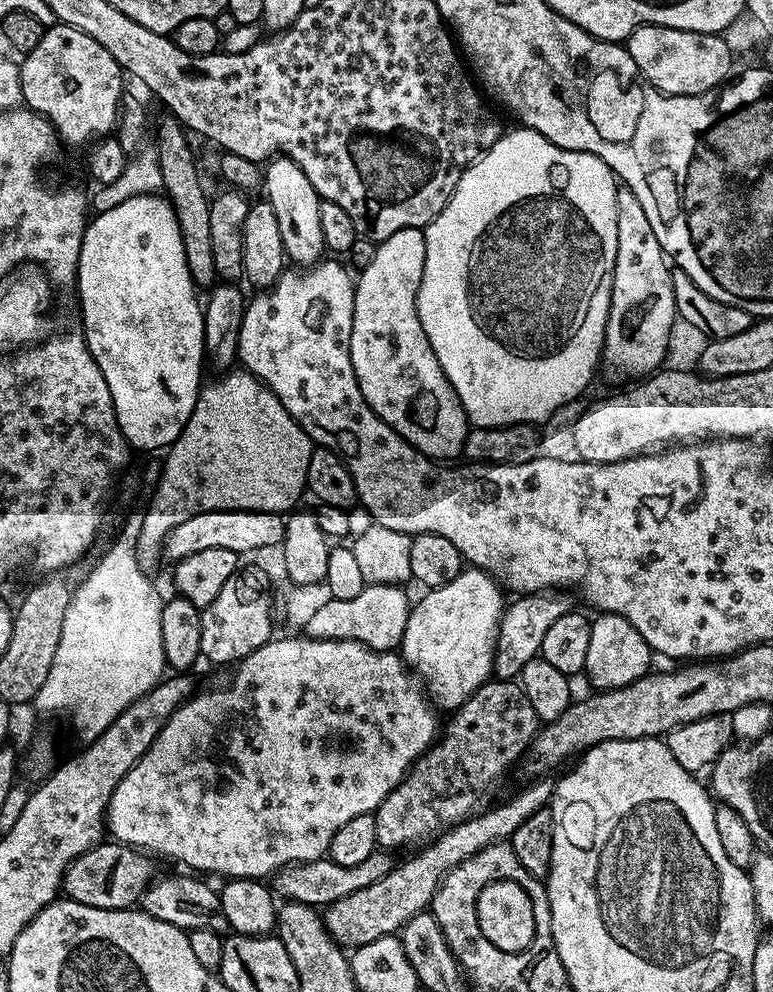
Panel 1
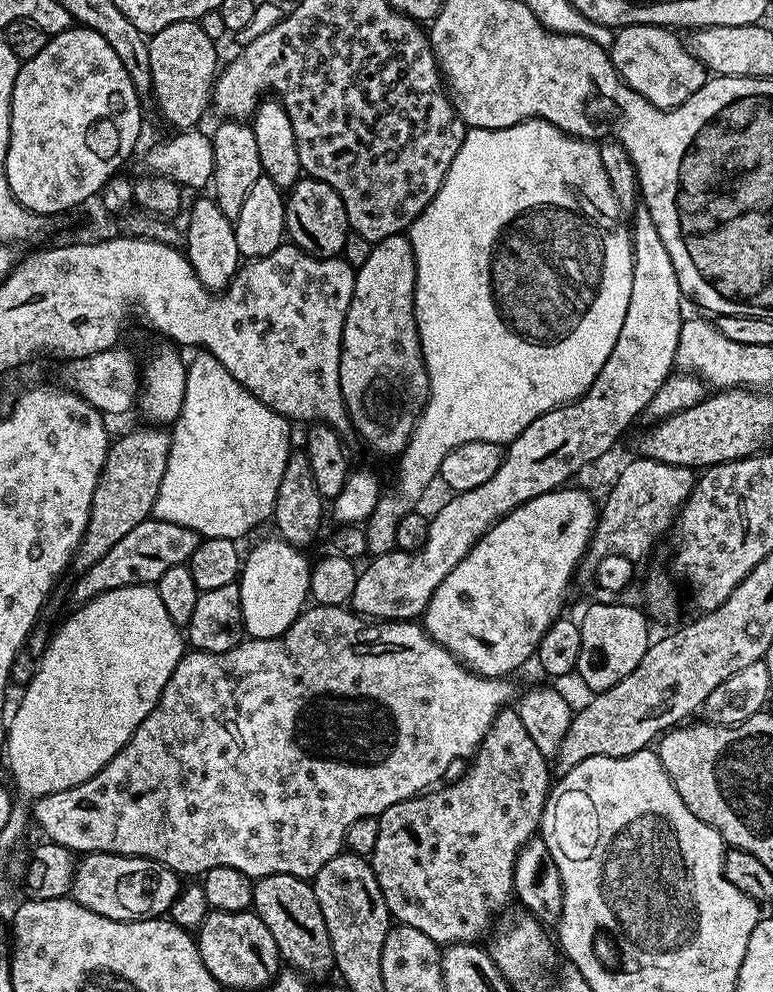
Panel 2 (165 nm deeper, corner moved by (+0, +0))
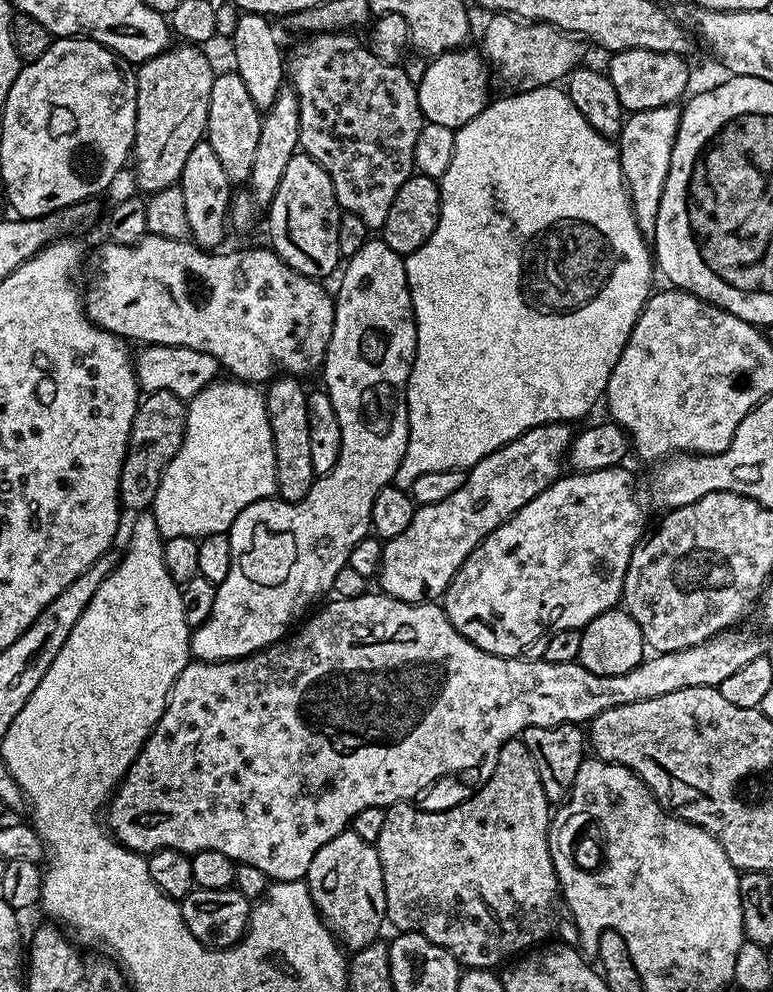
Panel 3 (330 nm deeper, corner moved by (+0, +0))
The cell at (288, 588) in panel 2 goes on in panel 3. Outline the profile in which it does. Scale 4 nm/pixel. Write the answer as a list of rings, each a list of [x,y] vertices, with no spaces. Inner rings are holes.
[[[369,238],[356,254],[346,260],[343,267],[345,274],[342,276],[338,289],[334,292],[336,306],[334,330],[330,334],[330,342],[322,365],[322,373],[324,372],[322,388],[323,391],[327,392],[330,402],[334,402],[334,414],[338,414],[338,426],[342,426],[340,457],[325,476],[317,476],[313,480],[310,494],[306,494],[306,498],[301,500],[282,500],[279,498],[259,500],[246,506],[246,510],[242,510],[242,514],[238,514],[238,518],[234,518],[231,528],[227,531],[230,542],[230,574],[226,574],[226,578],[216,585],[214,610],[210,610],[206,622],[199,624],[191,633],[190,652],[195,659],[206,661],[243,660],[245,656],[254,656],[257,652],[275,644],[276,641],[285,639],[293,625],[313,607],[311,604],[315,602],[316,596],[322,595],[323,592],[326,594],[332,592],[334,574],[338,574],[338,570],[346,567],[350,558],[350,550],[354,550],[356,543],[364,536],[369,535],[372,526],[374,498],[382,489],[389,487],[395,481],[396,471],[402,462],[402,454],[406,454],[406,446],[408,445],[408,379],[416,353],[416,315],[412,309],[412,295],[408,289],[404,256],[395,253],[380,238]]]

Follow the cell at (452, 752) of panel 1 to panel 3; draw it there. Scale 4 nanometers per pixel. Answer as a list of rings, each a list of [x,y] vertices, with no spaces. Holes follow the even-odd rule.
[[[523,739],[508,740],[496,759],[494,770],[483,781],[484,785],[473,794],[469,800],[456,804],[453,808],[444,808],[441,812],[423,812],[412,802],[401,802],[391,805],[386,811],[386,822],[382,825],[382,834],[376,839],[376,853],[382,862],[382,874],[386,886],[386,917],[389,925],[393,924],[400,932],[417,932],[430,942],[442,946],[456,959],[456,963],[465,969],[486,968],[495,969],[495,964],[503,965],[521,954],[543,945],[544,940],[554,928],[552,907],[558,904],[558,881],[554,862],[548,845],[548,830],[550,827],[550,802],[546,798],[546,790],[542,790],[542,778],[538,778],[538,766],[534,766],[534,758],[530,758],[530,750],[526,750]]]

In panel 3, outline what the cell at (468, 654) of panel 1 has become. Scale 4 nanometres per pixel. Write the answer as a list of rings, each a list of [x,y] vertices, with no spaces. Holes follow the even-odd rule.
[[[617,466],[606,470],[594,470],[593,472],[577,472],[575,474],[561,475],[549,488],[542,490],[526,506],[522,506],[505,524],[500,524],[470,553],[462,562],[462,566],[454,574],[450,586],[444,591],[442,607],[450,622],[459,632],[474,646],[486,650],[490,654],[499,656],[523,656],[525,658],[543,657],[546,650],[546,642],[558,634],[558,630],[567,628],[583,629],[598,614],[615,609],[621,603],[624,594],[624,579],[632,552],[641,543],[644,532],[644,512],[636,501],[636,492],[632,489],[632,476],[627,472],[627,467]]]

